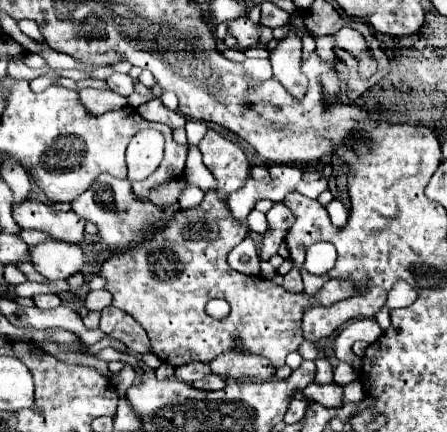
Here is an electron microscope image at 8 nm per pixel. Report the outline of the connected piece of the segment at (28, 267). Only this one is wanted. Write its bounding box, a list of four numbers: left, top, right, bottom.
[17,261,47,281]

